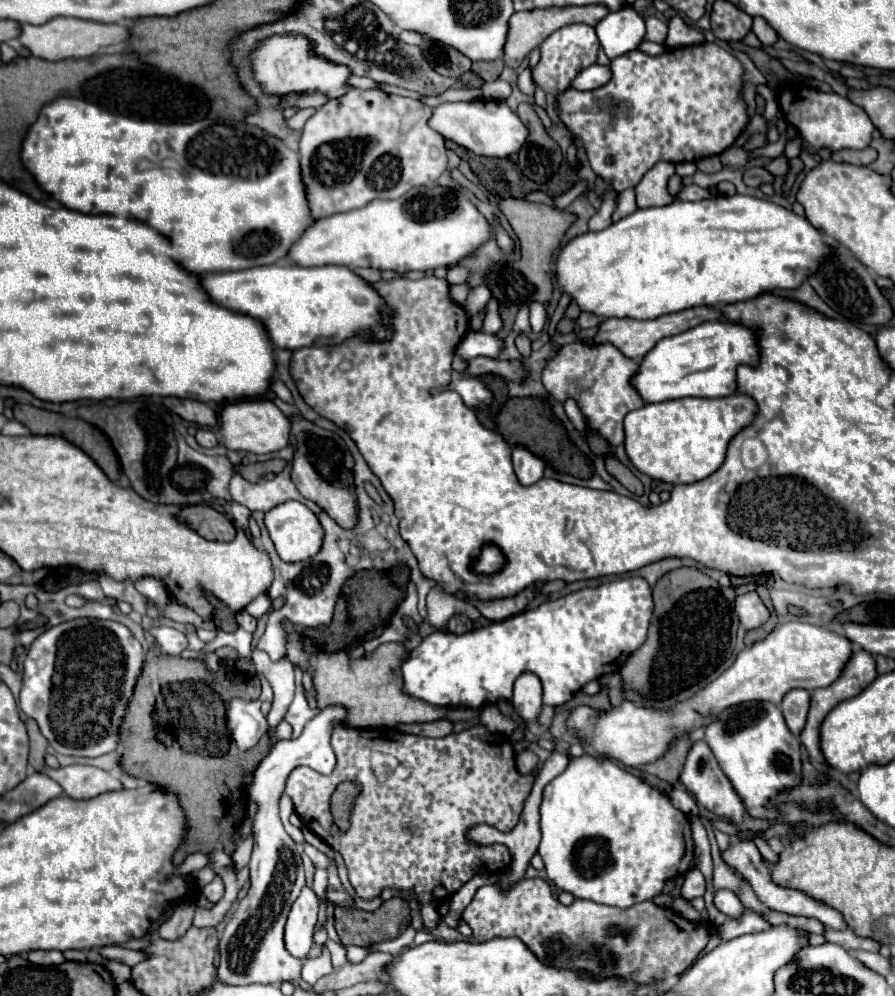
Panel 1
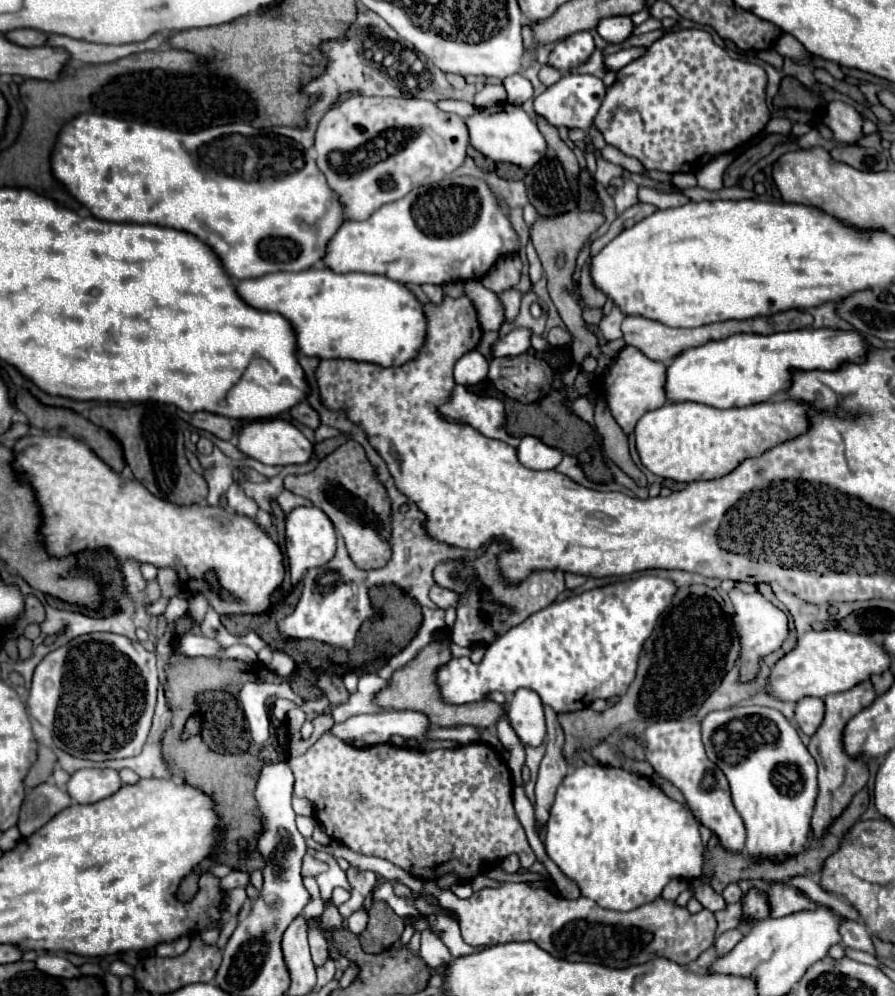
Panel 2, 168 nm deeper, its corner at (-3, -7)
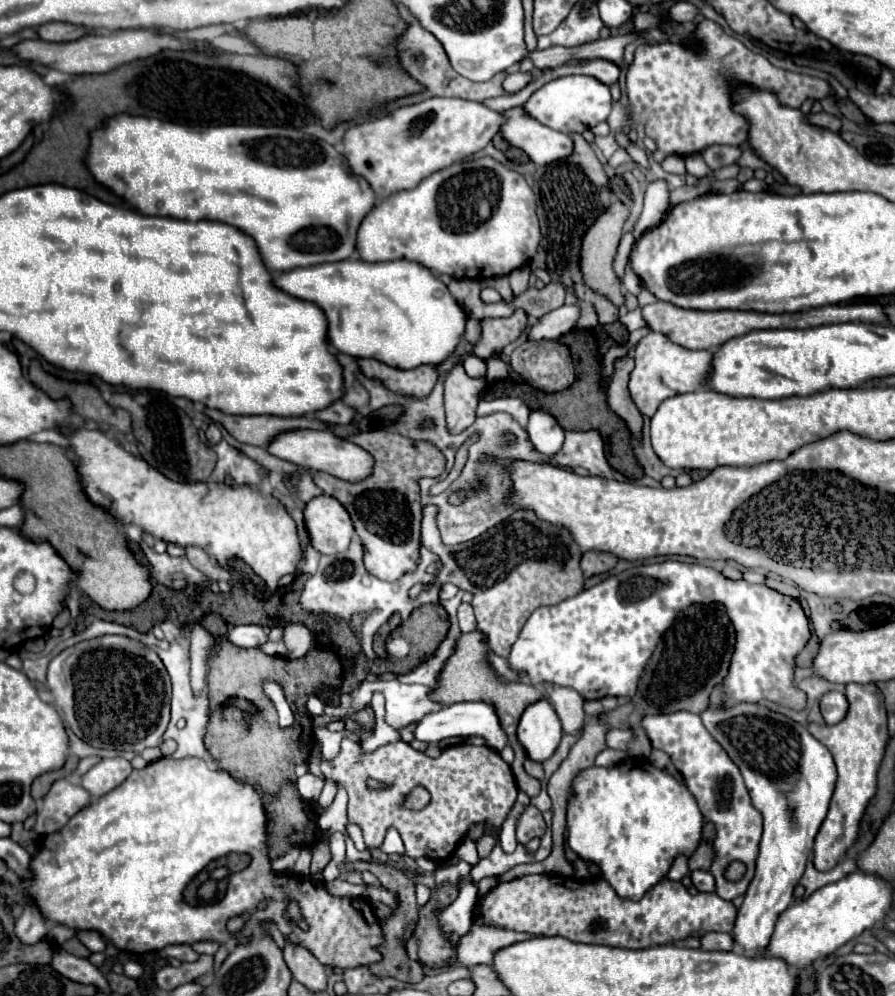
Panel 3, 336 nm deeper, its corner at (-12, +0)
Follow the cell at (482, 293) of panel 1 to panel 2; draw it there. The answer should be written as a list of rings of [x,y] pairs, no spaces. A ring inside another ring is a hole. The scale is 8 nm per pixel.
[[[508,289],[508,291],[498,293],[498,299],[504,305],[504,313],[506,313],[508,323],[512,323],[518,315],[518,309],[520,309],[520,293],[514,289]]]

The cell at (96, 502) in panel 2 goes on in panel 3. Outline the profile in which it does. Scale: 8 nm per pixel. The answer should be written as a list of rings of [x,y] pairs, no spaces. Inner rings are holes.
[[[81,428],[71,434],[71,444],[75,454],[79,456],[77,470],[81,474],[81,484],[91,498],[91,502],[105,506],[117,520],[123,524],[139,524],[145,532],[161,538],[165,542],[175,542],[183,548],[199,546],[209,556],[213,556],[221,566],[227,566],[231,558],[239,558],[267,584],[271,592],[279,588],[281,576],[295,572],[297,562],[301,560],[301,546],[297,536],[297,524],[287,512],[287,508],[273,496],[263,496],[253,486],[227,486],[221,482],[193,482],[181,484],[173,482],[167,476],[161,476],[153,466],[145,464],[141,456],[133,456],[123,450],[117,440],[109,438],[101,430]]]

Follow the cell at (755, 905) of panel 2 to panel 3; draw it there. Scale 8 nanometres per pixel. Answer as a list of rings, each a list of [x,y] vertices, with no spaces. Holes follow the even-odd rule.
[[[761,704],[707,708],[703,724],[739,766],[753,806],[763,814],[763,838],[755,878],[739,908],[733,940],[747,952],[767,948],[775,922],[791,906],[793,888],[803,876],[813,840],[827,816],[837,772],[831,752],[809,730]]]

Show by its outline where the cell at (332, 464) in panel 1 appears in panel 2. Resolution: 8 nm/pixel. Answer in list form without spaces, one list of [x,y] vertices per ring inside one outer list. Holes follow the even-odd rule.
[[[346,441],[340,445],[326,461],[318,463],[312,473],[290,475],[284,479],[284,489],[310,499],[318,509],[322,509],[336,531],[344,537],[352,561],[362,569],[384,567],[390,559],[390,501],[386,499],[386,489],[376,481],[372,469],[370,481],[370,461],[364,449],[356,441]]]

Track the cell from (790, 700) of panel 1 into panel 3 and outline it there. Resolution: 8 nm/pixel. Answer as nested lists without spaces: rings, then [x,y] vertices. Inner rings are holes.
[[[827,692],[821,698],[821,714],[827,724],[841,722],[845,718],[847,710],[849,710],[849,702],[843,692]]]

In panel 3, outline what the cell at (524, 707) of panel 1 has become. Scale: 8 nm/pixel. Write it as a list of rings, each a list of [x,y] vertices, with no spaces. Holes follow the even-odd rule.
[[[539,700],[523,712],[517,728],[517,740],[531,760],[545,762],[549,756],[553,756],[561,736],[561,722],[547,700]]]

